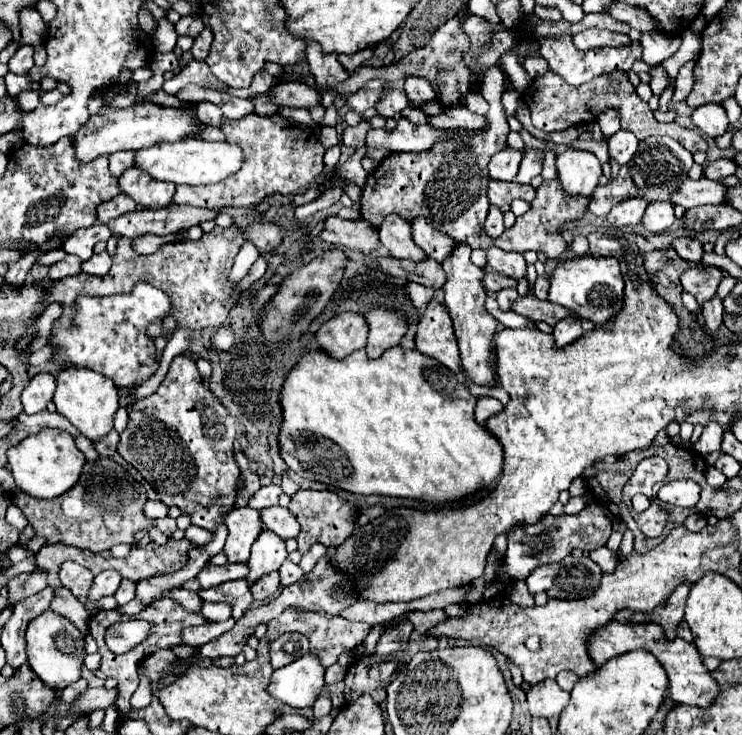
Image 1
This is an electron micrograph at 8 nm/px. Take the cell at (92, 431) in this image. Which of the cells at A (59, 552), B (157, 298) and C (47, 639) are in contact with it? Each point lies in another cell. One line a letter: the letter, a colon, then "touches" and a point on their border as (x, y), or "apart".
A: apart
B: touches (92, 370)
C: apart

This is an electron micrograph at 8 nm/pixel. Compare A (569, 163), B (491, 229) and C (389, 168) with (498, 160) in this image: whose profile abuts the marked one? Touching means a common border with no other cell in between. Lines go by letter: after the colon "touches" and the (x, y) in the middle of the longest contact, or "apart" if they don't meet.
A: apart
B: apart
C: touches (489, 160)

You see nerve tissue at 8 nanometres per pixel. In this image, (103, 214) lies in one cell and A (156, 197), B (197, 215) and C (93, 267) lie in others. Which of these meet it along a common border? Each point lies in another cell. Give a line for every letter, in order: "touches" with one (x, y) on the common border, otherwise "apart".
A: touches (130, 198)
B: touches (121, 214)
C: apart

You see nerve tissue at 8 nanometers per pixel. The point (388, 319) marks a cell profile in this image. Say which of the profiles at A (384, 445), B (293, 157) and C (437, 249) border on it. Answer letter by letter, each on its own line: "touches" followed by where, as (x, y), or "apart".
A: touches (380, 355)
B: apart
C: apart

